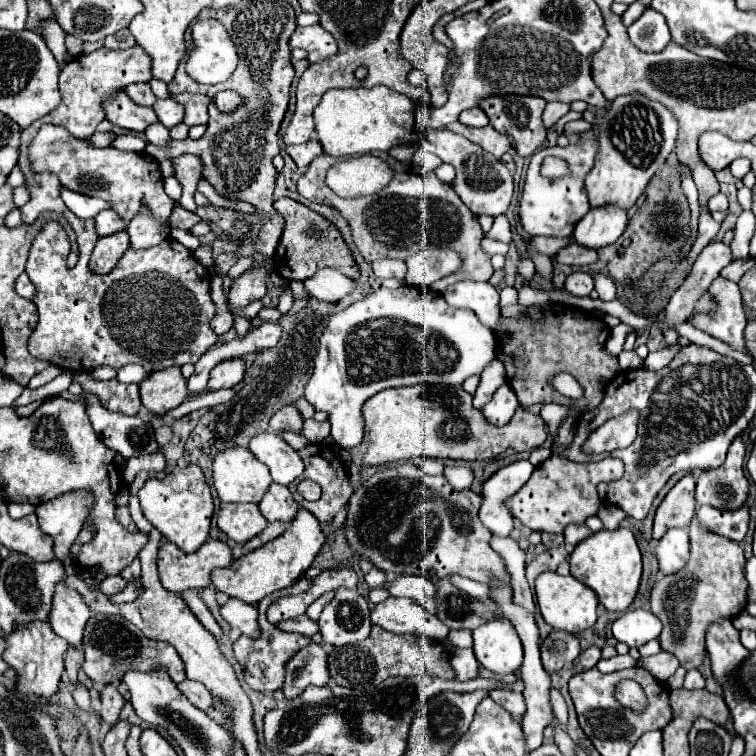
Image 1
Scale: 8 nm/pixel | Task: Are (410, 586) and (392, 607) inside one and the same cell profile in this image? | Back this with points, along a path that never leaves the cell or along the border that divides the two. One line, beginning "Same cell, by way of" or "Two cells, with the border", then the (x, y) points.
Two cells, with the border (390, 596), (413, 599), (414, 601), (416, 601), (417, 604), (420, 604), (422, 607), (424, 607), (424, 609), (428, 613), (435, 614)

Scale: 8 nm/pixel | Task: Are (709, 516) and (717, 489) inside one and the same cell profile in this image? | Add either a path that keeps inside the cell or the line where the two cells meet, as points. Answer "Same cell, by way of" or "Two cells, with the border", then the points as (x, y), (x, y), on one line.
Two cells, with the border (696, 507), (706, 504), (709, 506), (716, 506), (720, 509), (736, 510), (739, 506), (746, 504)

